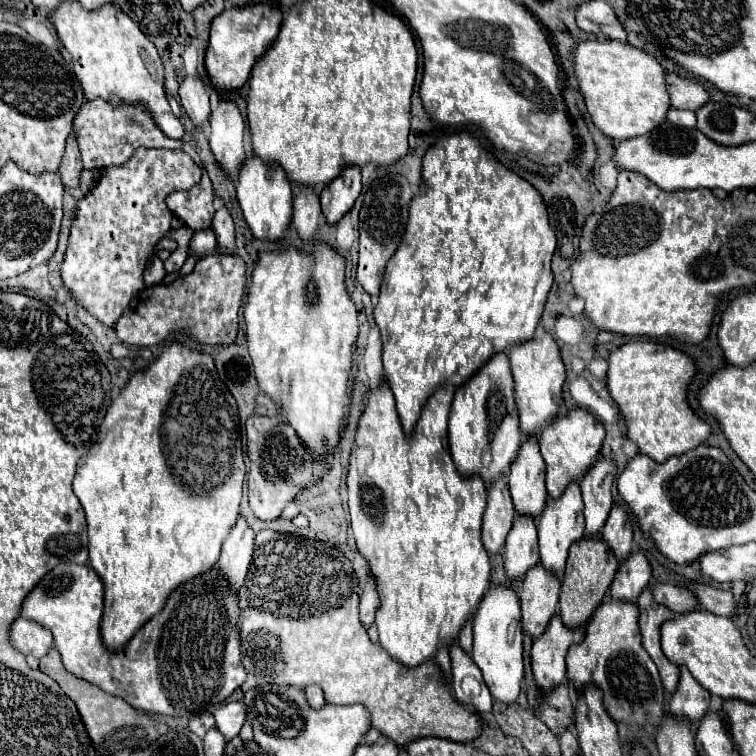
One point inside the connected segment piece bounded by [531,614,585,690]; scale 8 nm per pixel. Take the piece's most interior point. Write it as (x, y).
(548, 654)

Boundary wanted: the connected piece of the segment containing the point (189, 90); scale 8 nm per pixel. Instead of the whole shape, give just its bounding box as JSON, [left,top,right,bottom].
[179,74,211,128]

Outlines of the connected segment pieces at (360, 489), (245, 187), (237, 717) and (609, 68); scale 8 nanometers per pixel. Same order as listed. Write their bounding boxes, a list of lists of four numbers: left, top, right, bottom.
[[347,378,491,668],[237,154,293,242],[215,700,245,740],[573,40,667,140]]

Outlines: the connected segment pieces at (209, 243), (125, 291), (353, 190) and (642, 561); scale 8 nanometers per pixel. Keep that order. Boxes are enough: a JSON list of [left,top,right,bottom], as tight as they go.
[[189,226,217,258],[63,148,201,326],[321,170,361,224],[609,550,651,602]]

